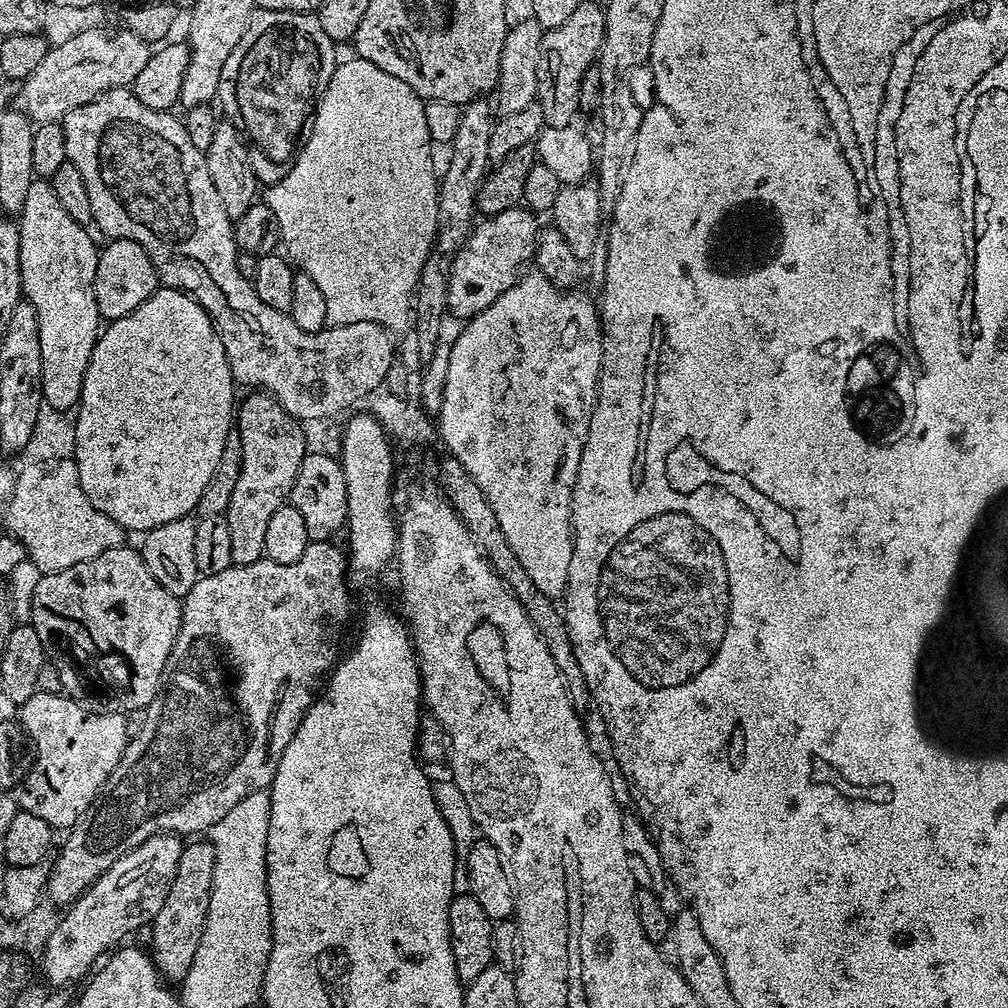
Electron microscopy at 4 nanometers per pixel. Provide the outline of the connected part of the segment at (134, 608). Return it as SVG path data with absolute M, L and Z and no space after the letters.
M121 546L114 550L106 550L106 554L98 554L98 558L90 558L90 562L78 562L78 566L66 566L66 570L45 572L41 575L38 586L34 586L32 602L45 604L47 608L56 608L63 616L73 616L76 620L84 620L88 624L88 632L96 636L103 648L120 648L128 660L132 660L132 668L136 668L136 680L132 680L136 696L142 698L145 706L152 703L158 694L162 674L166 662L170 658L170 650L178 638L180 629L181 601L170 594L146 570L146 562L135 547Z

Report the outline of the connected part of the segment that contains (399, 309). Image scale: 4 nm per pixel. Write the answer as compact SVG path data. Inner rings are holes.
M351 58L337 63L334 74L330 78L328 88L316 105L316 115L312 117L310 131L299 149L298 155L292 161L290 174L267 189L266 203L270 210L274 210L274 218L278 218L280 239L283 247L288 247L287 255L291 263L299 271L314 278L318 290L322 290L322 298L326 298L326 318L328 324L353 324L354 322L372 322L387 328L393 334L399 334L404 327L409 327L414 315L414 293L419 282L423 263L431 254L438 239L438 210L440 198L438 195L438 172L432 169L432 149L434 144L429 139L424 113L425 101L402 78L394 78L394 74L386 74L386 70L378 70L374 62L366 62L359 58Z

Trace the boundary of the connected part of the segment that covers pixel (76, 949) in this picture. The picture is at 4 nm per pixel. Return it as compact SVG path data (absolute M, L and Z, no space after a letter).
M176 834L150 837L146 842L142 842L142 846L138 846L127 852L122 858L118 858L118 862L114 862L114 866L106 869L85 890L84 894L70 905L65 911L68 913L55 921L55 928L48 940L43 941L42 944L44 947L44 976L49 980L49 985L70 986L74 984L74 980L81 979L80 981L83 981L93 971L97 961L107 957L121 942L127 941L124 939L131 932L136 932L139 928L147 929L151 925L158 910L162 910L162 902L166 902L166 890L170 890L170 882L174 878L174 870L178 870L178 858L182 858L184 845L185 841Z

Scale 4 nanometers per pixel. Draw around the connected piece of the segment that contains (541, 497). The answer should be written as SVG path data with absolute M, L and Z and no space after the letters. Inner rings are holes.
M532 270L521 275L506 294L499 296L486 310L472 317L463 325L464 328L456 336L452 350L446 354L444 370L444 389L440 395L438 409L438 428L444 439L447 451L456 457L458 462L478 482L482 494L486 494L486 502L494 510L498 518L498 526L502 526L502 534L506 534L506 542L510 542L510 550L518 554L518 562L522 562L526 574L534 578L534 586L542 590L542 594L553 598L563 597L570 574L570 558L572 557L572 495L578 478L578 466L582 462L582 450L586 446L586 438L590 434L590 418L596 409L596 393L600 391L600 363L604 361L604 330L600 318L600 309L595 299L591 300L581 290L572 290L565 294L539 270Z

